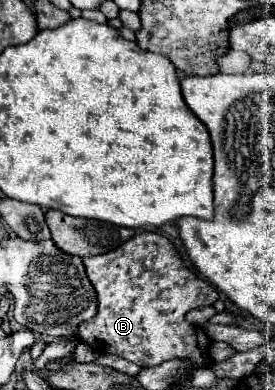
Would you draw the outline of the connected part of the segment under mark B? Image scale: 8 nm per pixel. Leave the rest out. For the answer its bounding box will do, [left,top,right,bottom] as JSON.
[78,233,218,367]

